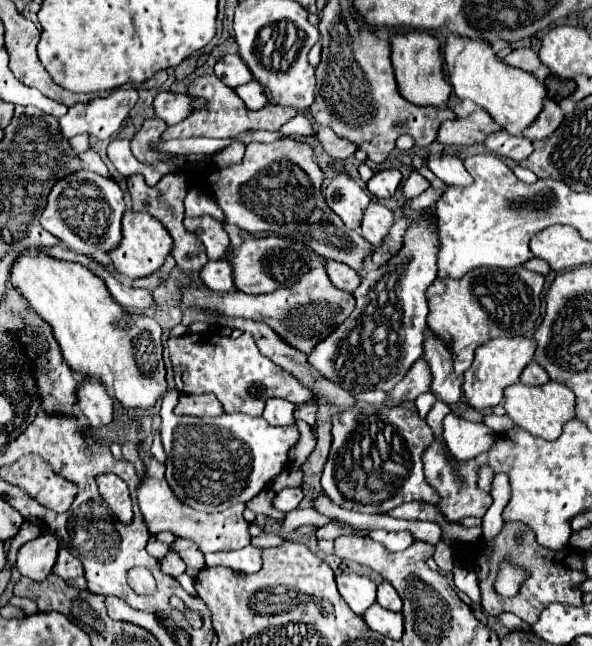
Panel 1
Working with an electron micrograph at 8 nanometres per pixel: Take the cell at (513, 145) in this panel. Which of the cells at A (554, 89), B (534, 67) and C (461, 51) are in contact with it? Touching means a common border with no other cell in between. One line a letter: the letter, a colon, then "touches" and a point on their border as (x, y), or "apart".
A: apart
B: apart
C: touches (510, 132)

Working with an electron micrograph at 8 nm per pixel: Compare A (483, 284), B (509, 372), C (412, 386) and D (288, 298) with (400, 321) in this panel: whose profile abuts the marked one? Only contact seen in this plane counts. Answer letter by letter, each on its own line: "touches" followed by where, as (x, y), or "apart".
A: touches (427, 303)
B: apart
C: touches (406, 373)
D: touches (336, 326)

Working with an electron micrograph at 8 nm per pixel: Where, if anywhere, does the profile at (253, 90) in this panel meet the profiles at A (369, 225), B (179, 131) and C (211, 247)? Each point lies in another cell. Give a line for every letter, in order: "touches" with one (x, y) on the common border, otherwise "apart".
A: apart
B: touches (245, 105)
C: apart

